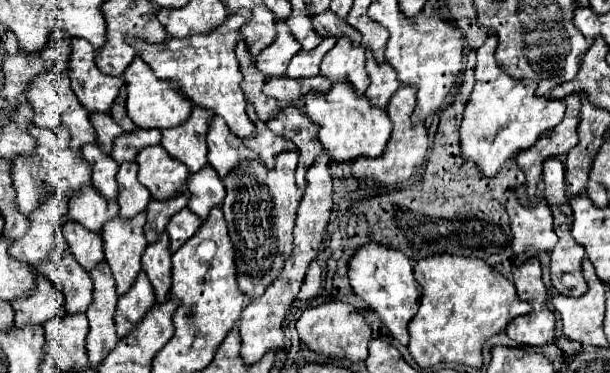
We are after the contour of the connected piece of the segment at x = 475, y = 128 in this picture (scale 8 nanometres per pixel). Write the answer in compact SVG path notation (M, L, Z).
M493 36L477 50L477 66L475 66L475 88L469 96L469 102L463 112L461 124L461 158L473 162L485 178L493 178L497 170L519 152L531 148L537 138L557 126L565 114L563 100L547 100L543 96L535 96L537 82L533 80L515 80L505 74L495 62L497 42Z

